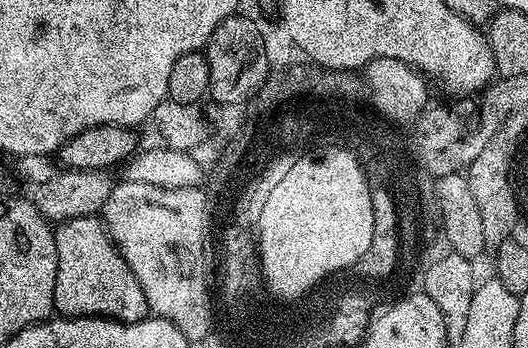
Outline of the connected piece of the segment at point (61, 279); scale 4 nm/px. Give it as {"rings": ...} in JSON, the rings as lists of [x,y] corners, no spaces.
{"rings":[[[89,215],[58,223],[53,236],[57,254],[53,309],[58,316],[115,319],[119,323],[138,323],[150,318],[143,285],[131,273],[100,218]]]}

